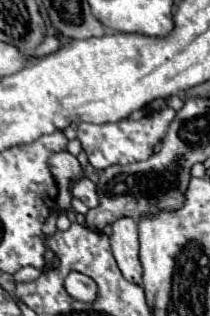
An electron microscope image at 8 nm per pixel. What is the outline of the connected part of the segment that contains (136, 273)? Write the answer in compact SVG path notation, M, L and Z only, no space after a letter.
M120 218L112 224L110 246L118 262L122 276L128 282L142 282L142 266L138 260L138 222L132 218Z

